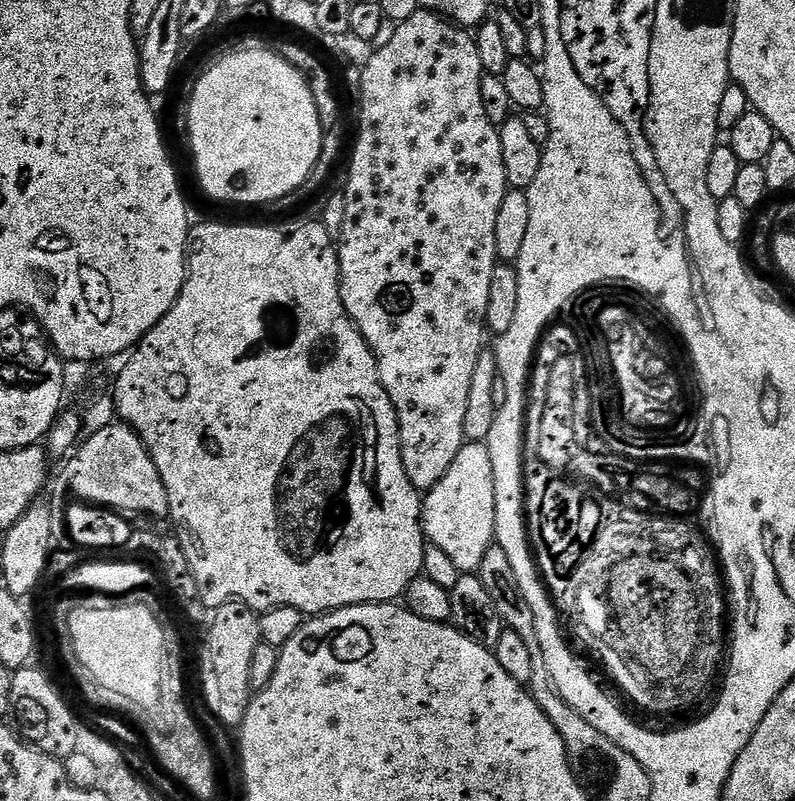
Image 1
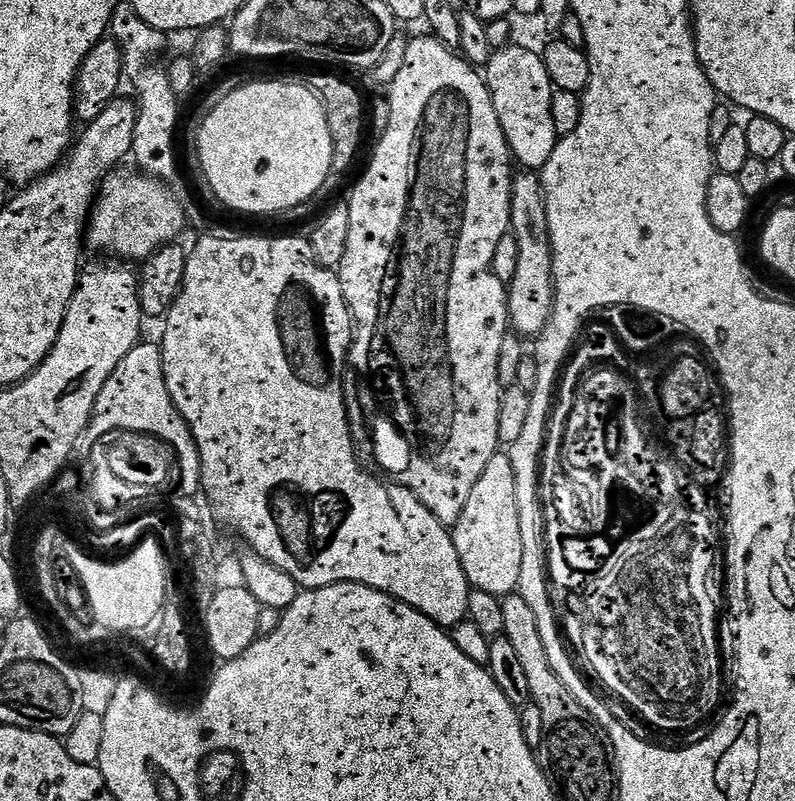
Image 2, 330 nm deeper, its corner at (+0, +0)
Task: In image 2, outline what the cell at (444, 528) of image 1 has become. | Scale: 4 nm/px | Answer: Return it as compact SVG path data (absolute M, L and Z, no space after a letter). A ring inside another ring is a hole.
M497 454L490 458L486 470L482 470L482 478L478 478L474 490L470 490L470 498L462 509L462 516L451 529L454 550L458 550L458 558L462 562L462 570L466 570L466 578L473 588L486 590L486 594L506 597L518 589L518 578L522 578L522 530L518 527L518 497L514 494L514 466L508 454Z

